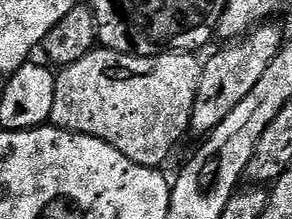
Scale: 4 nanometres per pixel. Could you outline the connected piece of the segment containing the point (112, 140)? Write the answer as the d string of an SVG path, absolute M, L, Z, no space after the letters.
M94 49L82 61L64 67L56 75L51 126L79 135L106 141L130 161L143 167L159 168L176 147L176 142L189 130L191 111L203 75L201 60L183 51L167 51L164 55L123 55L117 51Z

